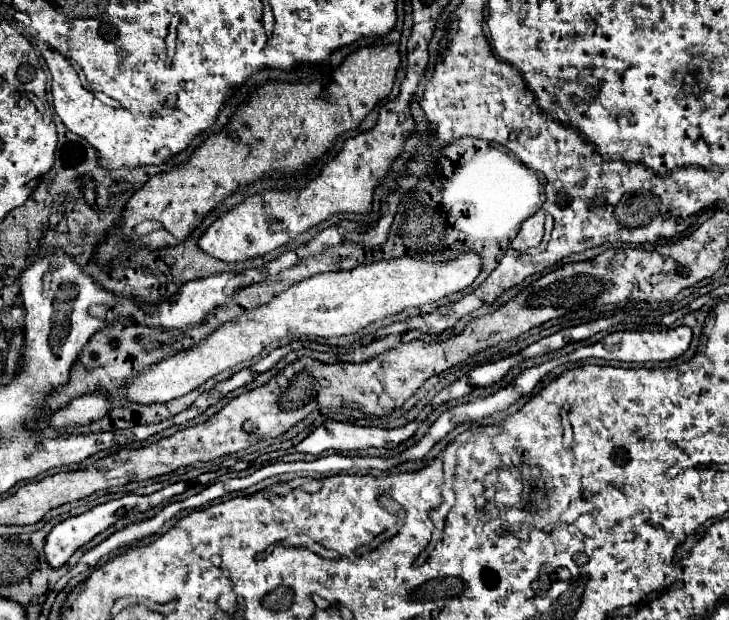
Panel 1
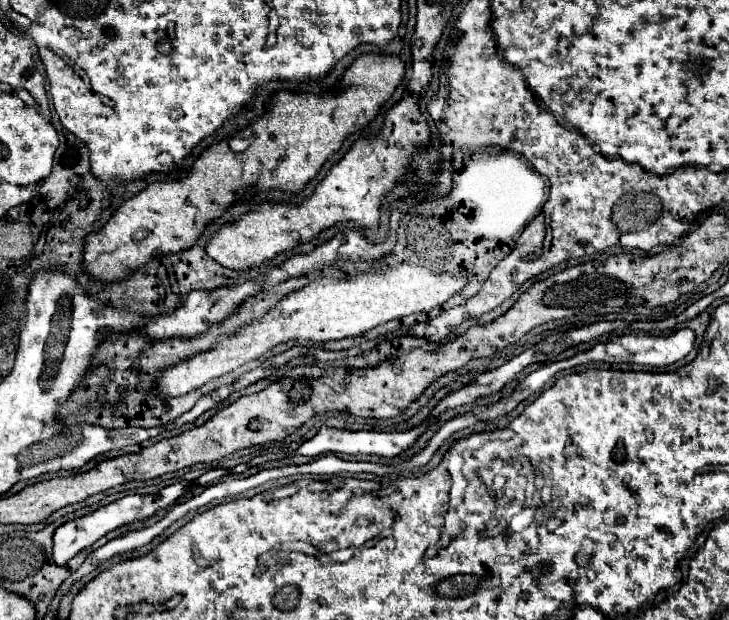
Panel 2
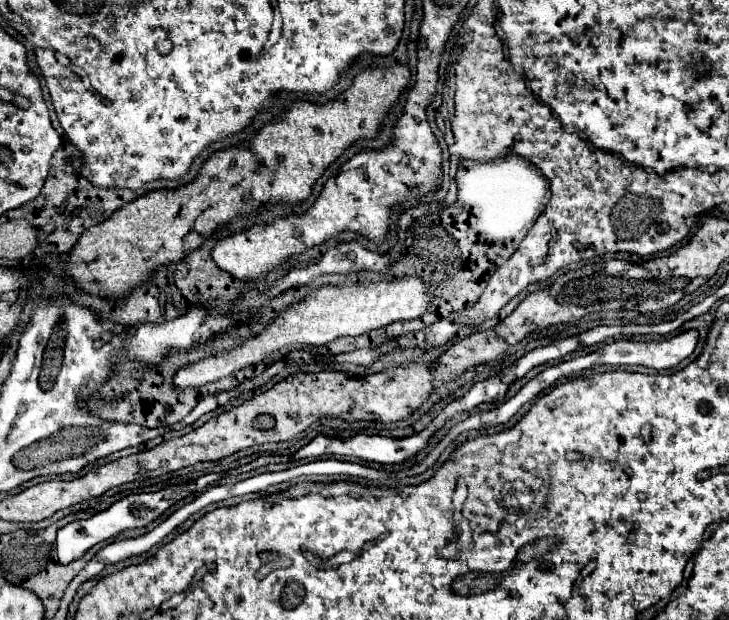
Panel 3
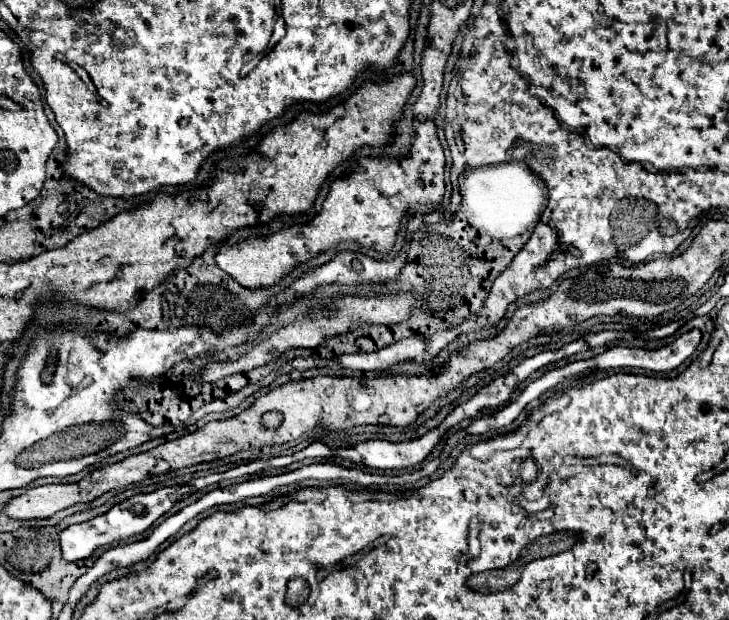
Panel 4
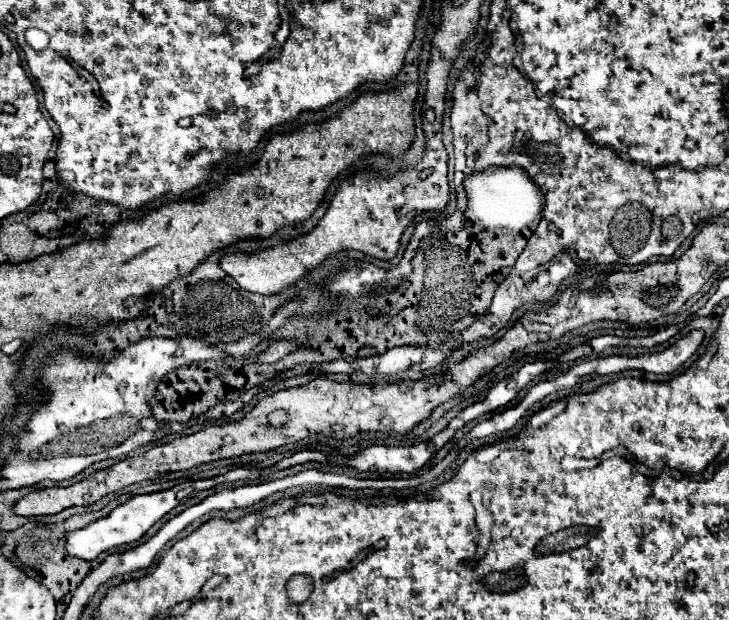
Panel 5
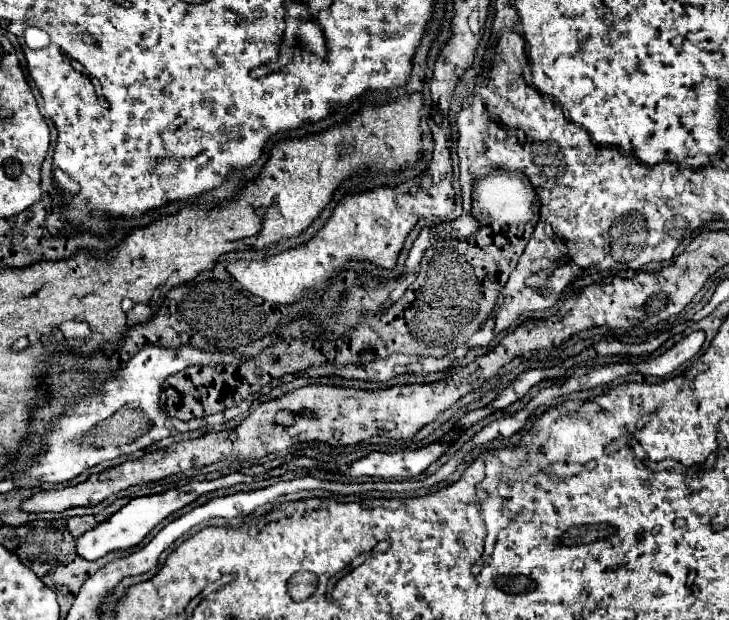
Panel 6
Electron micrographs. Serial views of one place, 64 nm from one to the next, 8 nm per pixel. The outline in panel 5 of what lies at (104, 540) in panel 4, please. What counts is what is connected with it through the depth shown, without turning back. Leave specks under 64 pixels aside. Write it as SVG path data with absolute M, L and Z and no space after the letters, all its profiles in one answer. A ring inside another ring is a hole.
M182 484L174 486L170 490L162 490L162 492L134 496L134 498L126 500L124 504L116 506L106 518L94 520L94 522L90 522L88 526L84 526L80 530L66 532L66 552L68 552L68 556L74 556L74 558L92 560L104 550L110 550L110 548L116 548L116 546L122 546L122 544L132 544L132 542L140 540L142 534L146 534L152 524L156 524L164 514L168 514L180 502L184 502Z

